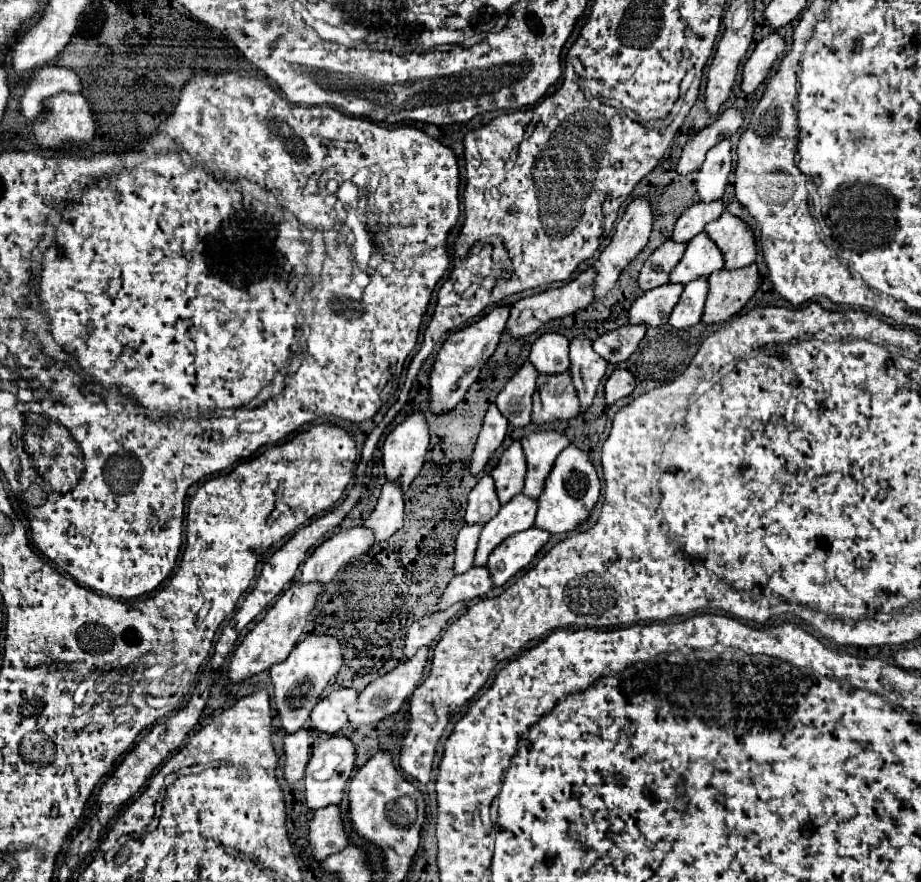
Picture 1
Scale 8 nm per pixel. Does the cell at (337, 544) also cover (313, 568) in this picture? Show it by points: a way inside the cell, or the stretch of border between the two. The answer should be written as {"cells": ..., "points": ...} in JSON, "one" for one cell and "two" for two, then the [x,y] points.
{"cells":"one","points":[[312,565]]}

